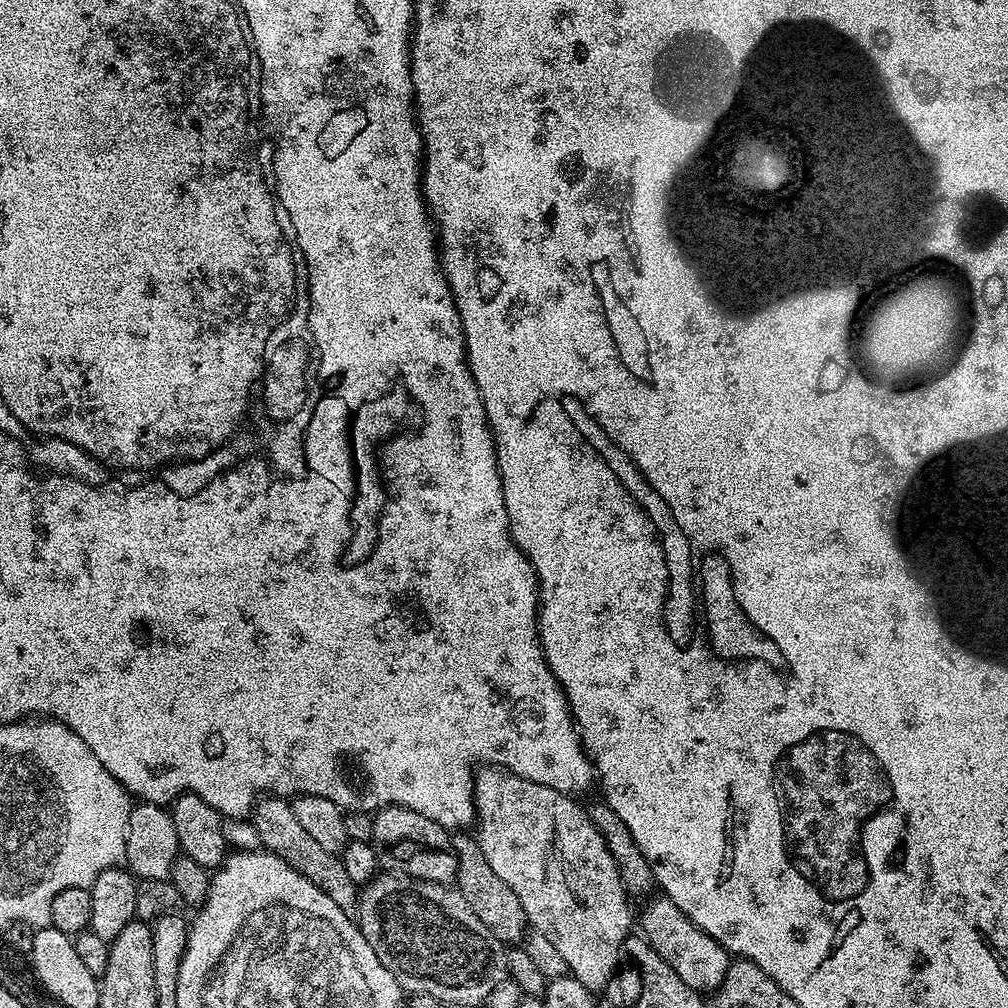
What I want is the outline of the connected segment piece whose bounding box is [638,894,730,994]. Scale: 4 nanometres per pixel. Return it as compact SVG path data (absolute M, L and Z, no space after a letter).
M657 895L649 899L647 904L638 924L639 927L641 924L641 933L649 946L656 951L658 958L662 958L662 962L666 962L666 966L670 966L670 970L674 970L674 974L678 974L678 978L682 978L682 982L686 982L686 986L690 986L695 992L715 992L726 979L730 963L728 951L710 934L694 926L694 922L690 922L690 918L686 918L686 914L682 914L682 910L678 910L678 906L674 906L674 902L667 896Z

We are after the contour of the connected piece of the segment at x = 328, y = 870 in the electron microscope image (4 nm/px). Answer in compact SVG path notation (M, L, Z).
M271 794L265 795L251 813L251 820L256 827L257 838L264 843L261 845L267 851L275 852L290 866L294 866L294 870L310 878L310 882L314 882L314 886L318 886L318 890L322 890L322 894L326 894L326 898L330 898L330 902L334 902L342 911L349 914L357 911L358 886L350 882L350 874L346 874L346 866L342 866L337 853L322 850L322 846L318 846L318 841L310 838L308 831L298 823L298 818L287 799Z

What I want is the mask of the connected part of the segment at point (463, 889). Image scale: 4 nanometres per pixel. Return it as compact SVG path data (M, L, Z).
M456 834L451 837L452 851L458 858L458 874L456 875L455 887L470 902L470 910L482 918L482 926L490 930L505 946L516 946L525 939L530 925L526 914L522 910L522 902L518 902L518 894L494 874L490 862L486 862L486 854L482 854L482 846L476 841L475 835Z

